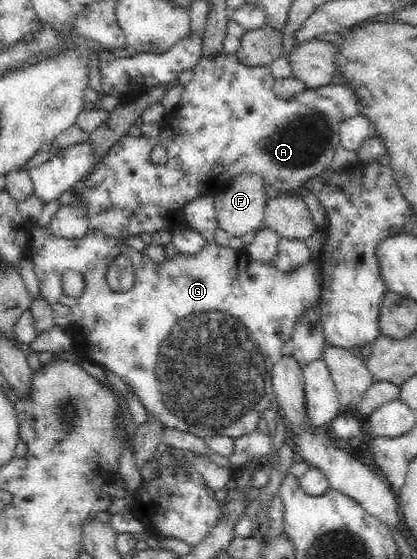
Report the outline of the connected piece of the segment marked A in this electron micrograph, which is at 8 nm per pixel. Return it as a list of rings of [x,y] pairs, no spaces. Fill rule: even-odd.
[[[219,52],[219,56],[215,58],[206,58],[202,56],[199,60],[199,64],[193,68],[193,79],[189,81],[185,87],[185,92],[181,96],[179,106],[172,112],[165,116],[163,123],[161,124],[161,132],[158,137],[146,137],[145,135],[130,136],[125,134],[122,136],[104,156],[103,162],[99,164],[99,168],[95,172],[91,172],[91,176],[88,176],[85,180],[84,191],[82,194],[82,203],[85,205],[85,209],[88,212],[88,219],[90,220],[91,229],[99,229],[103,234],[107,236],[114,236],[116,240],[125,241],[129,236],[143,236],[144,233],[152,235],[154,232],[169,228],[170,232],[173,232],[175,226],[181,226],[183,220],[183,210],[186,204],[197,196],[209,195],[214,196],[219,193],[222,187],[226,186],[228,182],[235,179],[239,174],[251,173],[257,174],[263,177],[263,181],[267,185],[275,186],[277,190],[280,190],[281,194],[289,194],[297,196],[299,193],[299,187],[315,176],[319,176],[325,170],[330,169],[331,162],[335,150],[340,147],[340,126],[344,120],[353,118],[359,113],[359,98],[357,93],[353,89],[347,87],[344,83],[335,84],[329,83],[325,86],[321,86],[313,89],[306,89],[304,92],[295,94],[293,98],[289,100],[283,100],[278,98],[273,92],[274,78],[269,74],[271,68],[269,67],[249,67],[243,62],[239,61],[236,55],[228,54],[227,52]],[[156,144],[162,144],[165,147],[167,156],[169,159],[165,164],[153,164],[151,161],[151,149]]]

